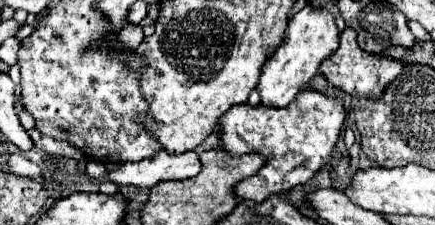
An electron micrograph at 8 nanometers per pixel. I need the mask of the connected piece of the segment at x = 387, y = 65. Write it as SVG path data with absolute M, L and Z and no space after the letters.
M346 27L340 35L340 47L328 59L322 61L320 71L328 79L328 83L344 89L350 95L378 99L382 89L402 71L402 67L404 67L404 63L398 59L390 59L384 55L372 55L372 53L366 53L364 49L360 49L358 41L356 41L356 31Z

